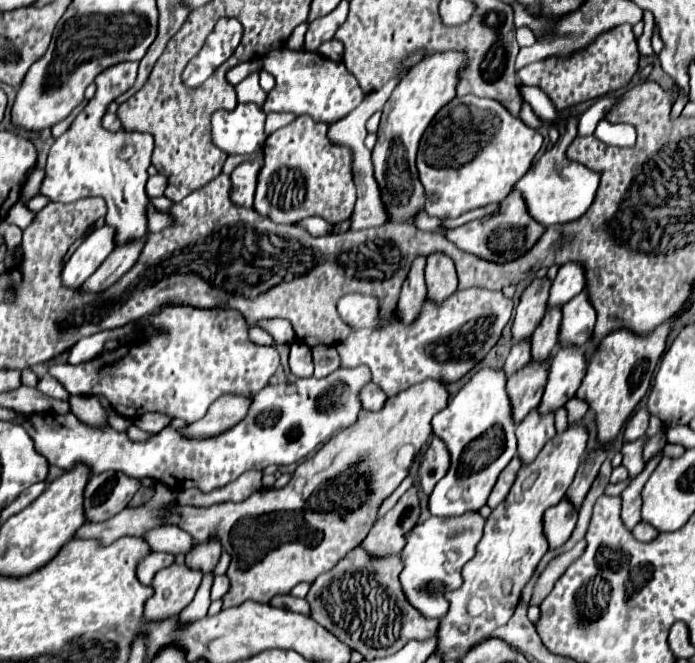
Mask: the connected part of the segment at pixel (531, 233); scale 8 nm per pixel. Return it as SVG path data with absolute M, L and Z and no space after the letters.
M514 190L506 200L500 202L500 208L496 214L480 218L480 220L472 220L456 230L448 230L446 238L468 254L474 254L488 262L504 264L504 262L512 262L512 260L524 256L538 242L538 238L544 234L544 230L546 230L546 226L542 226L540 222L530 218L522 194L518 190Z

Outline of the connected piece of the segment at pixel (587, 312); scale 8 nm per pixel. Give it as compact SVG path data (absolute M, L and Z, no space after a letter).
M582 290L570 302L562 306L562 330L560 330L560 344L576 344L582 346L590 340L594 324L596 324L596 310L590 306L588 290Z

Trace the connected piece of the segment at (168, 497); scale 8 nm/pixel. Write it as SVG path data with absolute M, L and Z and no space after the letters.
M156 486L154 498L138 508L124 508L122 512L114 514L112 518L104 522L86 522L82 524L74 538L94 538L100 542L100 546L108 546L112 540L120 536L142 536L146 530L156 528L162 524L160 514L168 504L176 502L176 494L166 490L166 486Z

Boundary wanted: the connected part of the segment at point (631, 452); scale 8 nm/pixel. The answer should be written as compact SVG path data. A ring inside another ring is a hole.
M644 440L622 444L622 456L624 456L622 466L628 470L628 476L630 476L630 478L636 478L636 476L644 470L644 466L646 466L646 462L644 462L644 458L642 458L642 448L644 448L644 444L646 444Z

